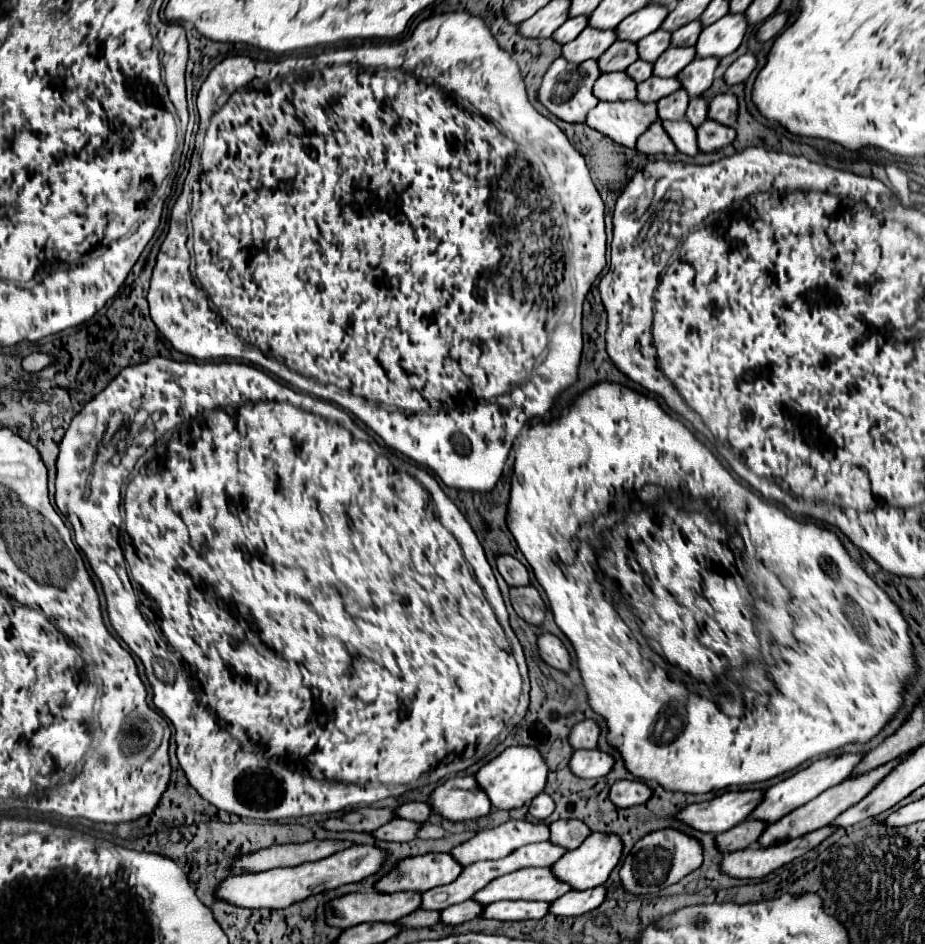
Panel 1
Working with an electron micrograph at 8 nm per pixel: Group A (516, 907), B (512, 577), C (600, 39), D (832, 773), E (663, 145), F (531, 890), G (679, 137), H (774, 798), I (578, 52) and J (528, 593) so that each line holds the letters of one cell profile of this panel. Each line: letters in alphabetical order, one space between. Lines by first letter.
A
B
C I
D H
E
F
G
J

